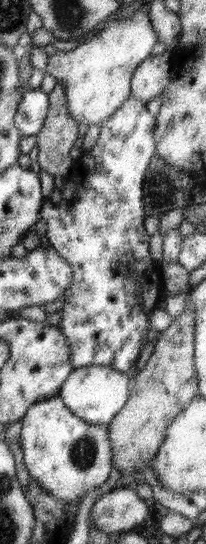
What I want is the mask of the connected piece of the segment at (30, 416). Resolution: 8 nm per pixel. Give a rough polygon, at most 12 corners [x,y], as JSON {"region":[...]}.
{"region":[[60,396],[19,422],[25,475],[73,503],[113,468],[106,425]]}

